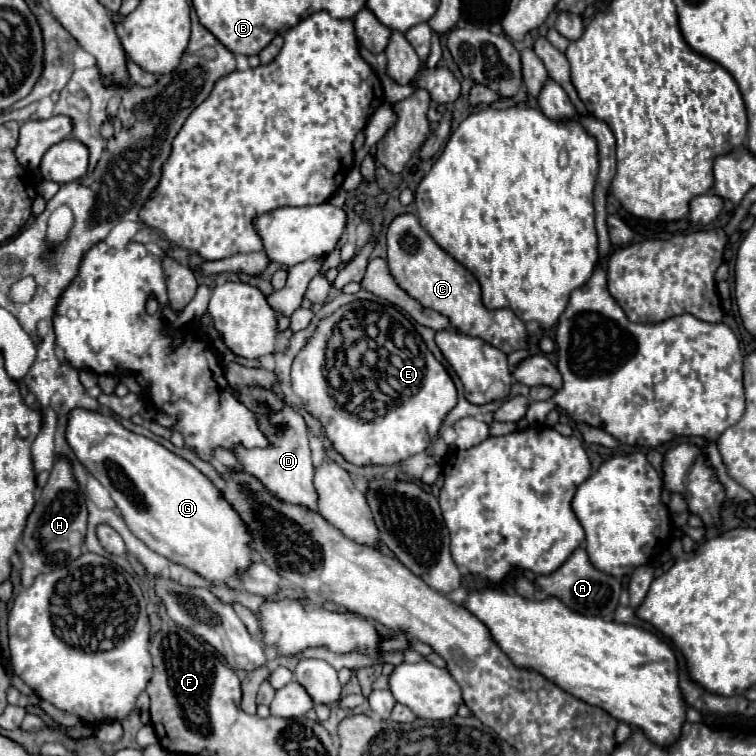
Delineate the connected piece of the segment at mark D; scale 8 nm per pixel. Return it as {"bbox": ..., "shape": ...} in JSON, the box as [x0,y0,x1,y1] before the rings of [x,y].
{"bbox":[233,386,317,510],"shape":[[[251,386],[251,388],[239,388],[235,390],[235,398],[243,402],[259,422],[259,430],[263,430],[265,438],[269,440],[267,448],[245,448],[235,446],[233,454],[237,462],[255,478],[259,478],[269,492],[273,492],[279,500],[301,504],[307,508],[317,510],[317,494],[313,488],[313,464],[311,464],[311,450],[307,440],[307,424],[303,416],[287,406],[283,400],[275,396],[273,390]]]}

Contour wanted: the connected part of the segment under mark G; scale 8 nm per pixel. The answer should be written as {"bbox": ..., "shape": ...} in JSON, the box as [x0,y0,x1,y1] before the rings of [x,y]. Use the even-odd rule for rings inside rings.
{"bbox":[65,408,251,582],"shape":[[[75,408],[69,412],[65,438],[77,460],[85,468],[89,468],[89,474],[95,476],[109,490],[127,528],[151,550],[169,558],[171,562],[199,572],[211,582],[239,578],[239,574],[245,572],[245,568],[251,564],[251,534],[247,526],[243,524],[239,514],[235,514],[235,510],[221,498],[219,490],[209,482],[209,478],[203,476],[193,464],[169,452],[159,442],[153,442],[141,434],[123,428],[113,416],[85,408]]]}

